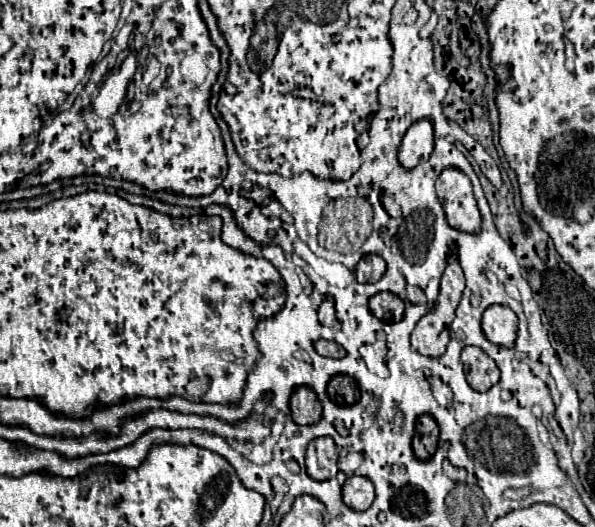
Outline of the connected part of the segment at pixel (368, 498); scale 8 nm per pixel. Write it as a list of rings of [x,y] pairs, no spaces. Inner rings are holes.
[[[350,476],[342,486],[342,496],[352,510],[366,510],[374,502],[374,484],[364,476]]]

